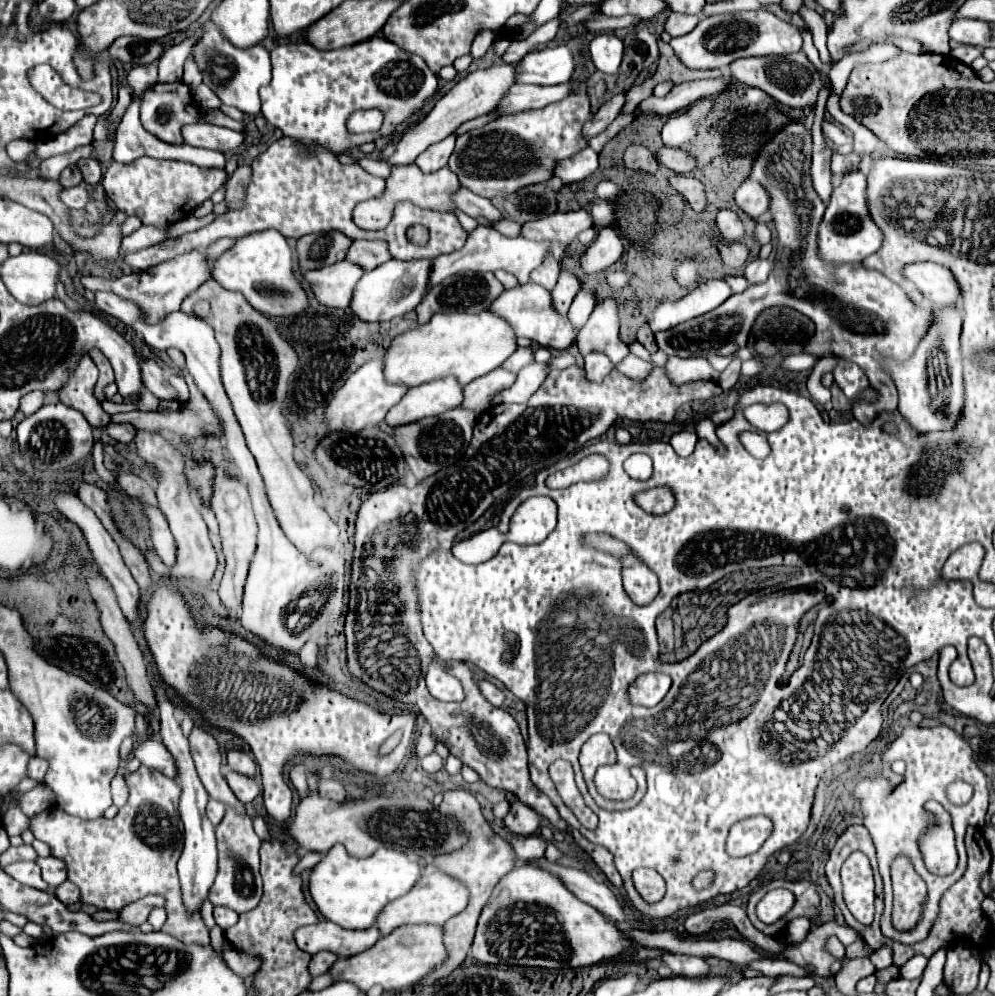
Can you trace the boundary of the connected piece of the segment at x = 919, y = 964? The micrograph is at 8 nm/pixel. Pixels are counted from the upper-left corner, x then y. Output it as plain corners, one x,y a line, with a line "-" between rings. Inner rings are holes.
915,955
913,959
909,959
901,969
899,969
899,977
903,979
917,979
923,975
923,969
927,965
927,959
923,955

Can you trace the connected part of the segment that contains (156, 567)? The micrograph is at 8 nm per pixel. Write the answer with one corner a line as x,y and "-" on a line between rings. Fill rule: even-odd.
153,549
147,551
147,563
149,563
149,567
151,567
153,573
157,573
157,575
169,575
169,567
165,567
165,565
161,563
161,559
155,555

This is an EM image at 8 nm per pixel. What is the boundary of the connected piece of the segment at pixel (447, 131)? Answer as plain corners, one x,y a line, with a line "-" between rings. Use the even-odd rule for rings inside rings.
493,65
489,69
477,69
473,73
469,73
465,79
461,79
449,93
445,93
435,107
431,109
431,113
419,121
417,125
413,125
397,143
395,153
389,157
391,165
407,165
413,163
417,159
417,155
421,155
429,145
443,141
445,137
449,137
461,123
475,119
479,115
487,115
489,111
493,111
497,107
497,101
501,99
501,95
513,85
513,77
515,77
515,65

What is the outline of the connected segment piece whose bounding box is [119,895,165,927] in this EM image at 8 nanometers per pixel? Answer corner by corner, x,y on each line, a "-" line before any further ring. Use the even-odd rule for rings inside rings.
147,895
131,905
127,905
125,909
121,909
119,913
119,919
125,921
125,923
131,923
131,925
141,925
147,921
147,915
151,913
151,909
155,907
165,907
165,897
161,895

